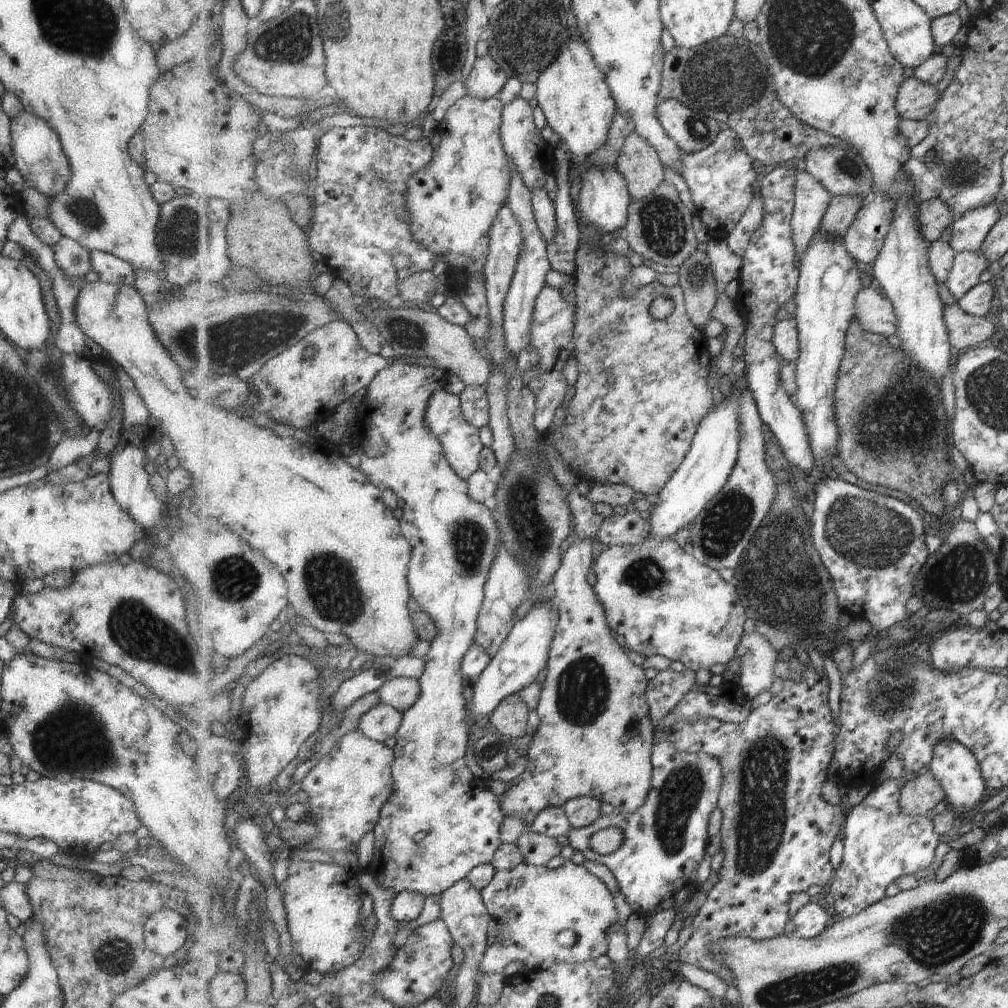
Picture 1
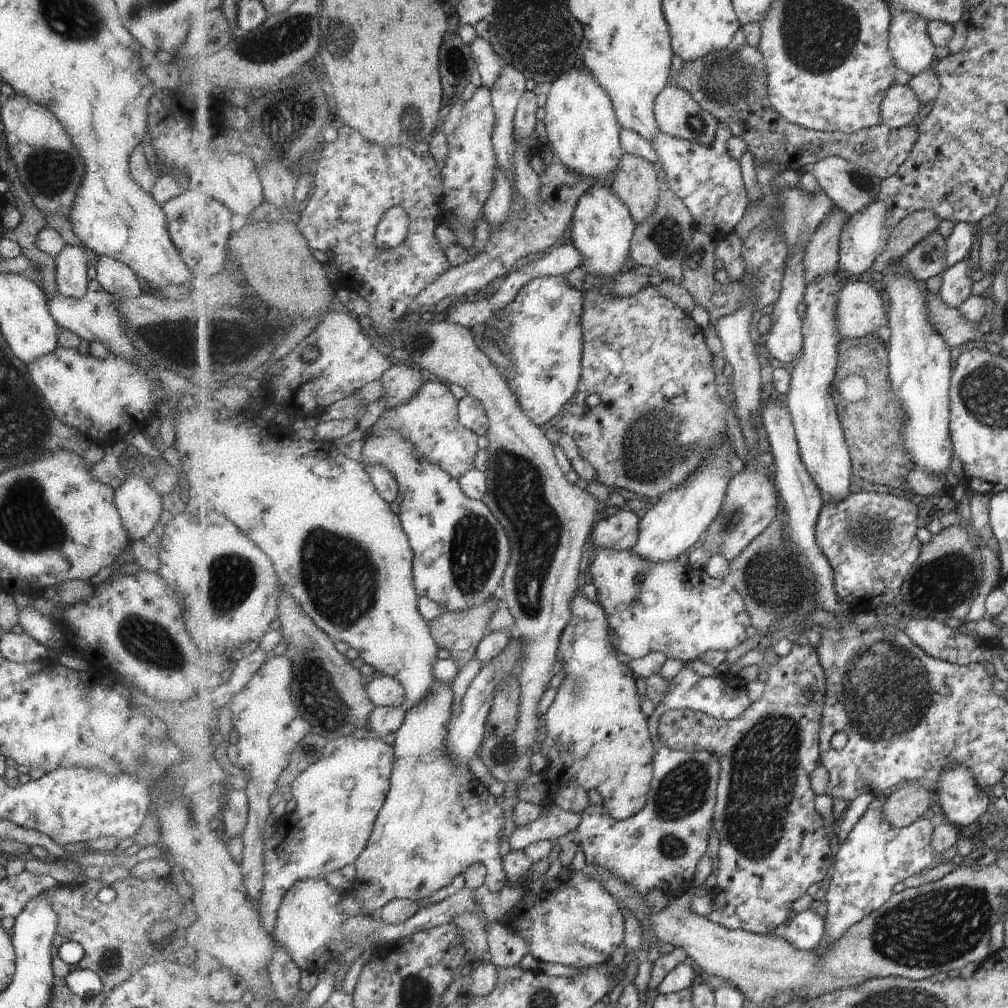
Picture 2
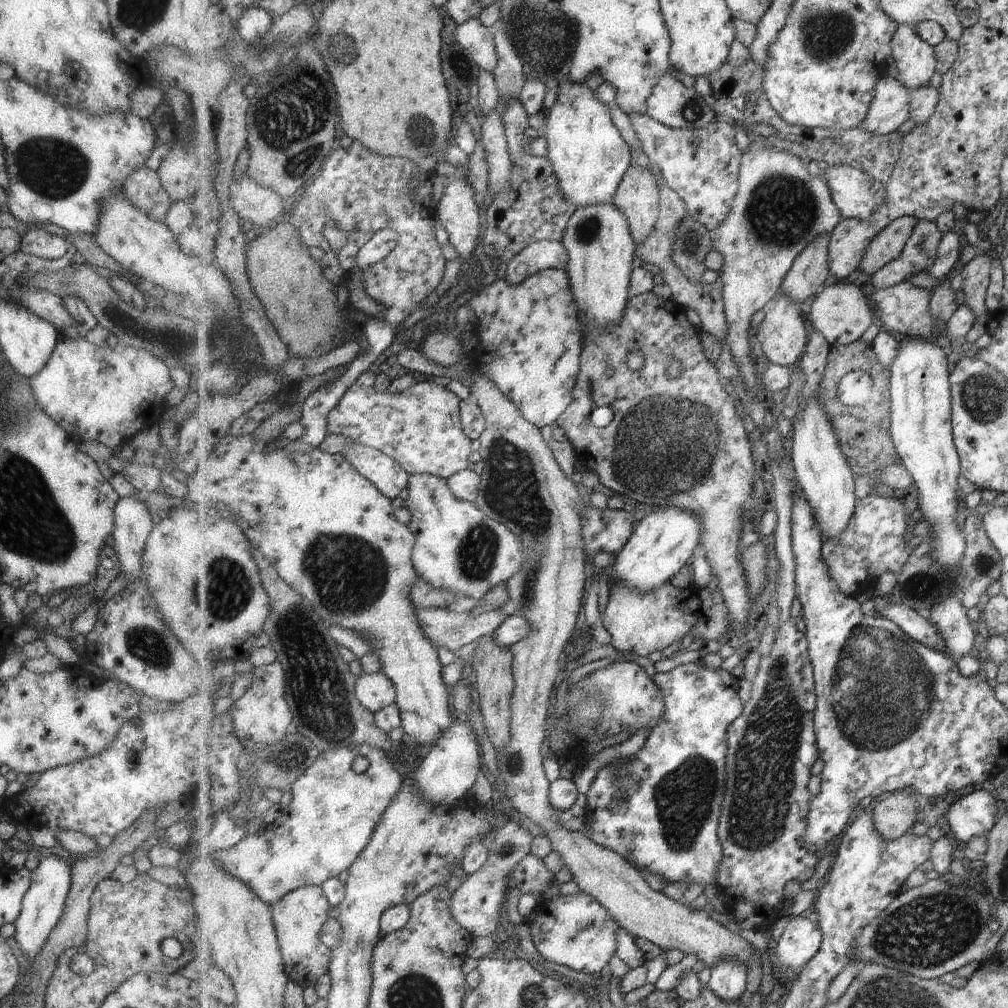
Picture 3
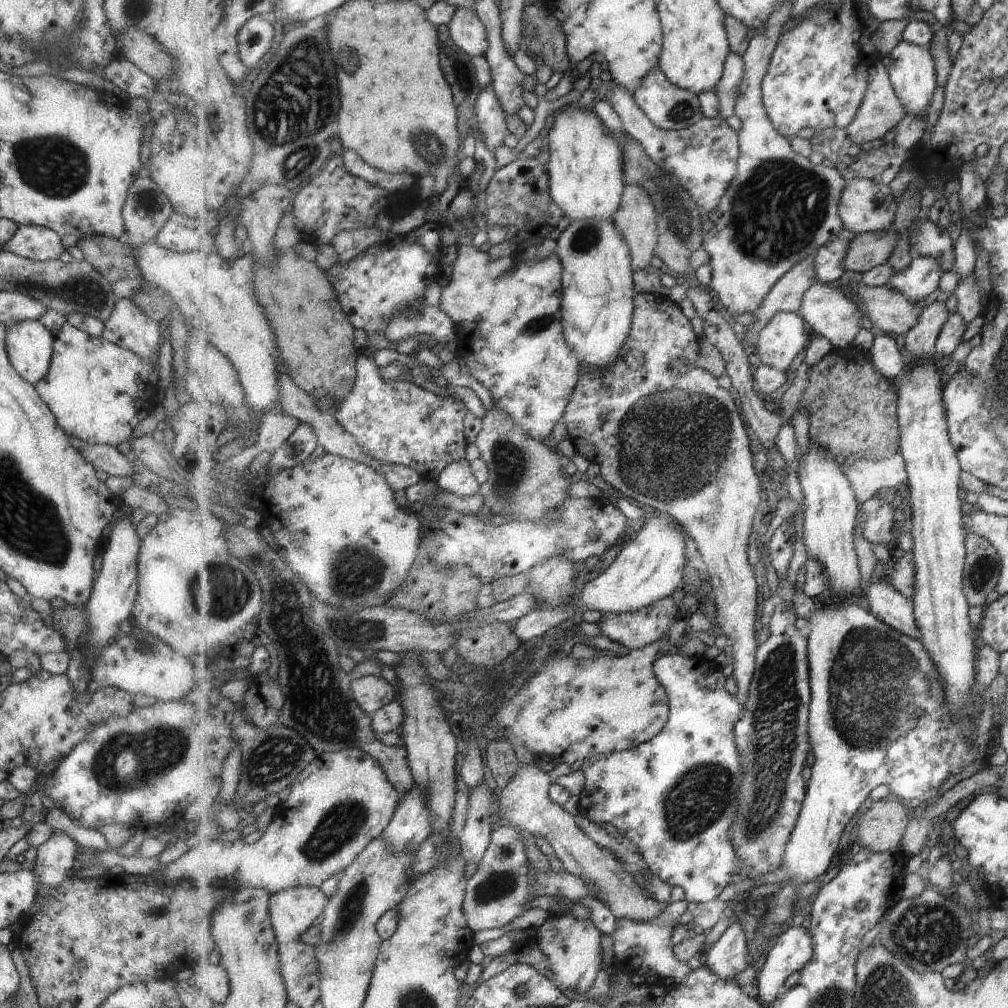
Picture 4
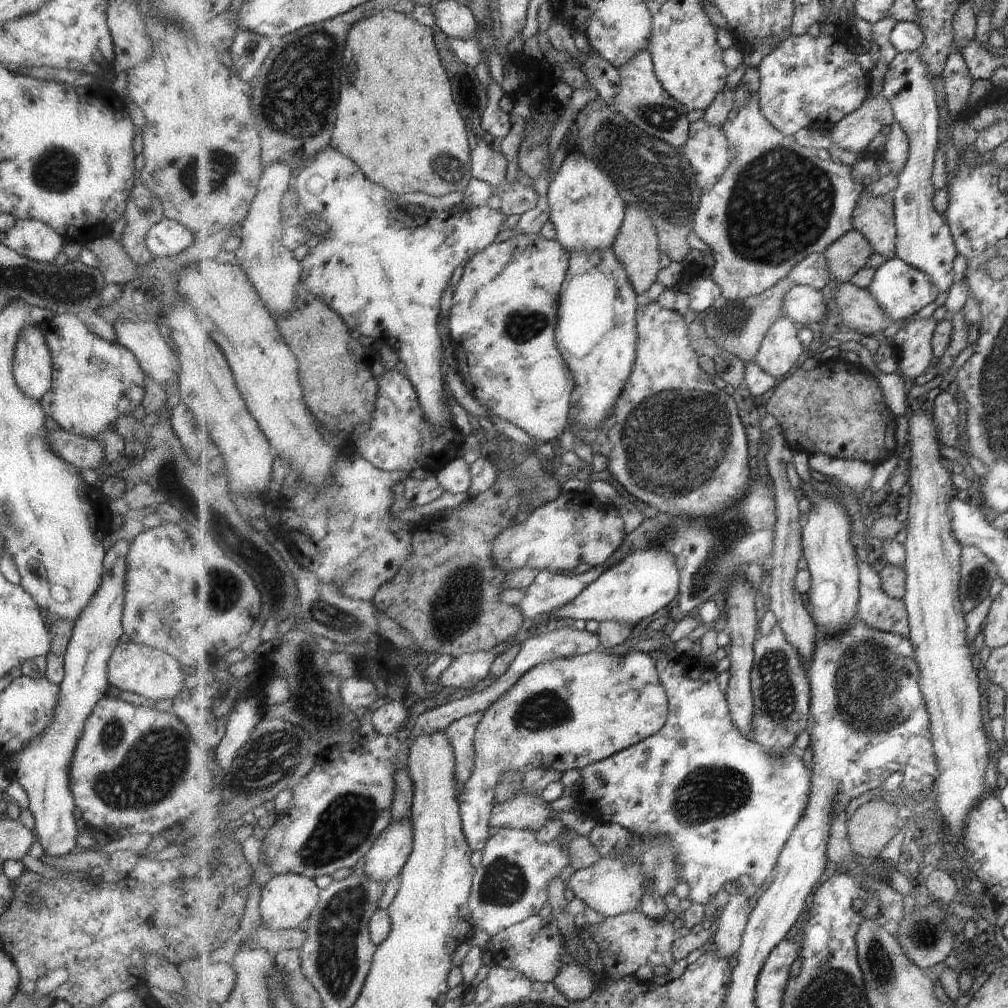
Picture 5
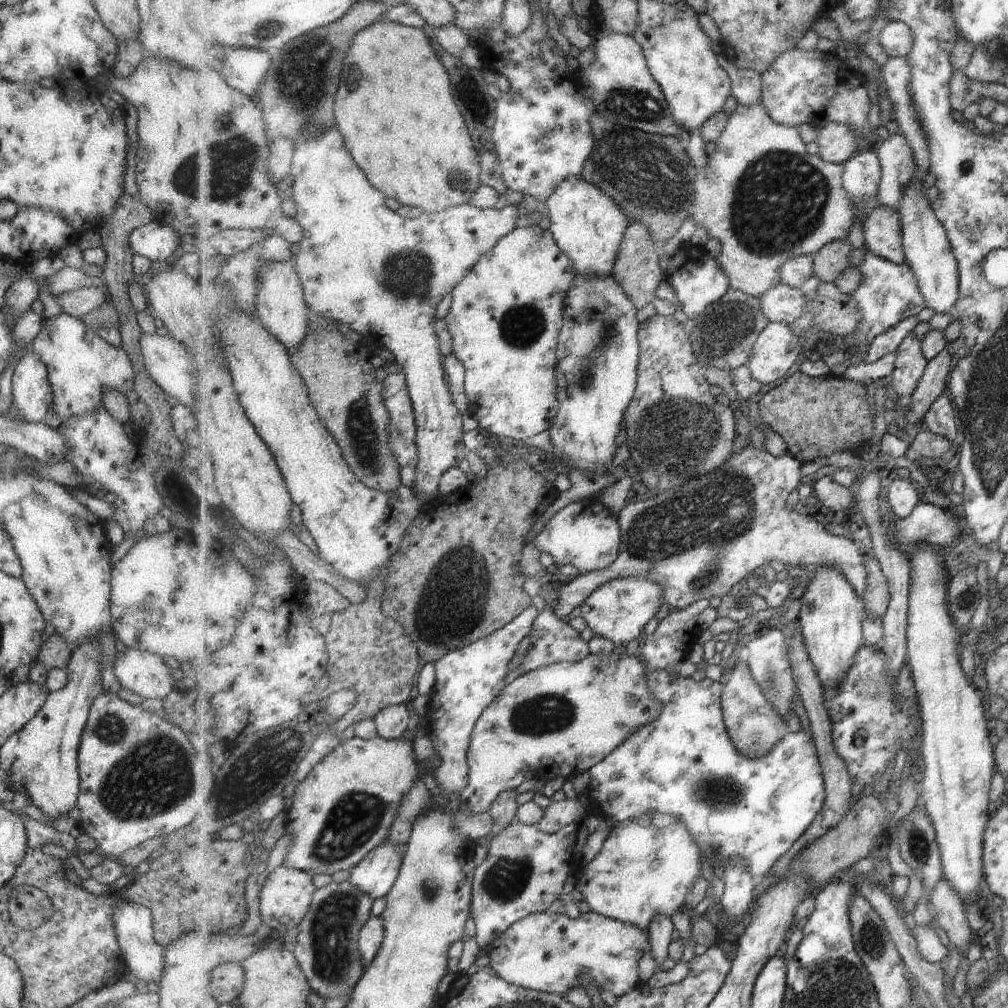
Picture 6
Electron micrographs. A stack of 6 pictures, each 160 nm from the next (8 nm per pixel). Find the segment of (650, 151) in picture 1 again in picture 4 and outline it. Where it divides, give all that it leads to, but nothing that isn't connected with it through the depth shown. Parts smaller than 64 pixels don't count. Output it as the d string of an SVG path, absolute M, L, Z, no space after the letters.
M627 184L613 221L629 245L633 270L647 268L660 238L658 214L649 193L642 186Z

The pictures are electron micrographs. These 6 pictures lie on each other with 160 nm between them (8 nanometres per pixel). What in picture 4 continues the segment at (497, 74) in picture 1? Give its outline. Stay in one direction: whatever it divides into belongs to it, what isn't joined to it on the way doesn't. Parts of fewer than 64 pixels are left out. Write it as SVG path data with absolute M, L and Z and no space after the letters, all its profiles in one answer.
M458 7L453 20L448 24L451 36L467 54L486 58L489 48L484 22L475 10Z

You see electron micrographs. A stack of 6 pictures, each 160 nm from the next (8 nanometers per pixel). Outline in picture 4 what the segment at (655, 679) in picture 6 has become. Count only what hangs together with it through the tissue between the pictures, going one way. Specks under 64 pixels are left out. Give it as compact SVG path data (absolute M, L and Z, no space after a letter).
M677 652L675 655L662 655L654 664L657 680L665 687L669 697L670 715L668 725L657 734L655 738L644 742L643 745L635 748L609 753L608 755L596 758L589 757L582 765L583 774L585 776L585 786L579 794L579 812L587 818L592 819L595 823L612 824L620 829L620 832L629 837L640 848L649 870L655 873L659 878L668 882L671 886L680 886L685 892L685 898L688 902L709 902L719 898L719 894L725 890L727 884L739 880L742 863L740 856L737 854L736 848L732 845L731 830L736 820L737 812L737 792L742 782L743 768L741 768L740 751L736 747L736 722L741 720L744 710L744 704L736 695L731 695L723 686L725 686L725 674L721 672L713 660L701 660L699 666L695 666L692 670L687 670L687 658L683 659L683 655Z

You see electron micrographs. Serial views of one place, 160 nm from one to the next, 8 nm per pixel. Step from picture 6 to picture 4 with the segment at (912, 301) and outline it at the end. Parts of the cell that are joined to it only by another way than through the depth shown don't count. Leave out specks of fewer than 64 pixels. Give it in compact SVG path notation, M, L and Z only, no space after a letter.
M913 256L908 268L896 272L887 285L915 303L931 296L939 288L943 272L941 265L933 257Z

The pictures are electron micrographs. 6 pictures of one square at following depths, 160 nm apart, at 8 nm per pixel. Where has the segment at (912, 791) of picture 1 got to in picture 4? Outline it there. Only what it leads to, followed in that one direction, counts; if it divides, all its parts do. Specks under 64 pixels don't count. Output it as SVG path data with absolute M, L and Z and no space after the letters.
M879 799L872 803L866 813L860 817L857 840L859 840L861 845L873 852L887 852L899 849L912 818L911 810L901 802Z

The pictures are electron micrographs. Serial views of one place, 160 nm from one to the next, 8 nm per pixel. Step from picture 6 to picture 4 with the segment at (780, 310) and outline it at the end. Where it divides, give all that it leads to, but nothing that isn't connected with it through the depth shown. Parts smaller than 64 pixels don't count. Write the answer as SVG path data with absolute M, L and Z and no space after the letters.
M815 283L803 297L799 315L811 326L818 335L828 338L834 348L847 348L857 338L861 330L863 311L858 301L844 290L837 289L825 283Z

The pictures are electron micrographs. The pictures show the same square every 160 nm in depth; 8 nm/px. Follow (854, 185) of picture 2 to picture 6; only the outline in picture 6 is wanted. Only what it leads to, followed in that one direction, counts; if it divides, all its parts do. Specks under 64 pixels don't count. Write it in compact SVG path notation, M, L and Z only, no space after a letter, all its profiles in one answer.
M879 204L864 220L865 249L897 264L906 263L904 234L900 214Z

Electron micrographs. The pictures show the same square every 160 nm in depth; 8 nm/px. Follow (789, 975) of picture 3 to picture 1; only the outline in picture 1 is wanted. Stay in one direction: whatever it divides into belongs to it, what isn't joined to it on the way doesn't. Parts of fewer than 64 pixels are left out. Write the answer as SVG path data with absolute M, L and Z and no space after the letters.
M808 903L793 916L794 934L803 939L813 939L824 934L829 927L831 913L819 904Z

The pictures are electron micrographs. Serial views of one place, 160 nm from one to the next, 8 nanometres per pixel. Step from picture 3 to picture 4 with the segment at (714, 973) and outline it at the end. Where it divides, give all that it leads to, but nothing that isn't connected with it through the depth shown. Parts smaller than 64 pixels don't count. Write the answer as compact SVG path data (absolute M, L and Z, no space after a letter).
M733 924L703 957L703 962L722 979L735 980L751 964L750 946L741 924Z

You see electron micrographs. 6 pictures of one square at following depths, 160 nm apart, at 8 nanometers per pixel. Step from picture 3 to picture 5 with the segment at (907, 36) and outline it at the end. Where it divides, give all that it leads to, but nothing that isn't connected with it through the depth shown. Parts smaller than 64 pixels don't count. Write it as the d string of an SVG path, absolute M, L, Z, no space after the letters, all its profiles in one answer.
M918 51L897 52L885 73L881 92L892 102L893 120L905 129L911 147L909 160L893 192L898 230L897 257L926 272L940 292L949 292L956 280L953 260L959 252L947 218L933 206L936 188L932 176L941 124L933 77Z

